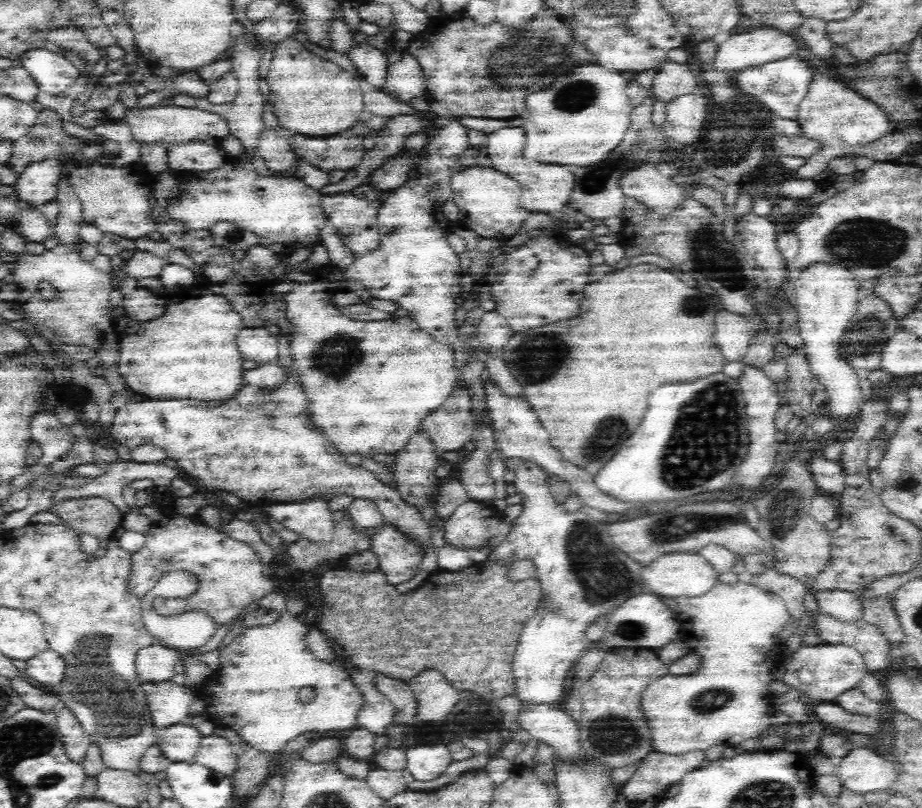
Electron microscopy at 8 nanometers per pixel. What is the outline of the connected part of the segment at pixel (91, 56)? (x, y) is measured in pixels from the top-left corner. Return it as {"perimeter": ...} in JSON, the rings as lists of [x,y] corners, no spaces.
{"perimeter":[[[73,25],[35,32],[35,37],[62,47],[62,49],[82,53],[84,54],[84,60],[91,65],[96,64],[103,57],[103,53],[89,42],[85,32]]]}

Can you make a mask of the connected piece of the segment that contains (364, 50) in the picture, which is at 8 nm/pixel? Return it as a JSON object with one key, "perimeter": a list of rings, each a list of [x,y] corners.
{"perimeter":[[[366,42],[358,43],[352,50],[346,52],[346,55],[352,66],[364,77],[363,80],[381,90],[389,67],[387,56],[382,51],[373,49]]]}

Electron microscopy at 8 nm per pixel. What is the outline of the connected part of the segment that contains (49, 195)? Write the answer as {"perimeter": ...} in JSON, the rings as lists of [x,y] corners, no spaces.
{"perimeter":[[[44,160],[26,166],[18,173],[14,190],[21,201],[21,207],[38,207],[55,201],[58,194],[58,179],[62,171],[72,171],[76,164],[59,160]]]}

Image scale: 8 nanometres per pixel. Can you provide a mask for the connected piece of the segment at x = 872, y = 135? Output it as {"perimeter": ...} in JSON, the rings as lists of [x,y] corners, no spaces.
{"perimeter":[[[823,66],[814,70],[814,78],[800,104],[797,121],[803,134],[821,142],[823,146],[822,150],[806,159],[805,164],[795,170],[796,178],[802,180],[813,180],[822,174],[833,158],[850,156],[858,146],[866,146],[893,132],[893,123],[879,106],[850,89]]]}

